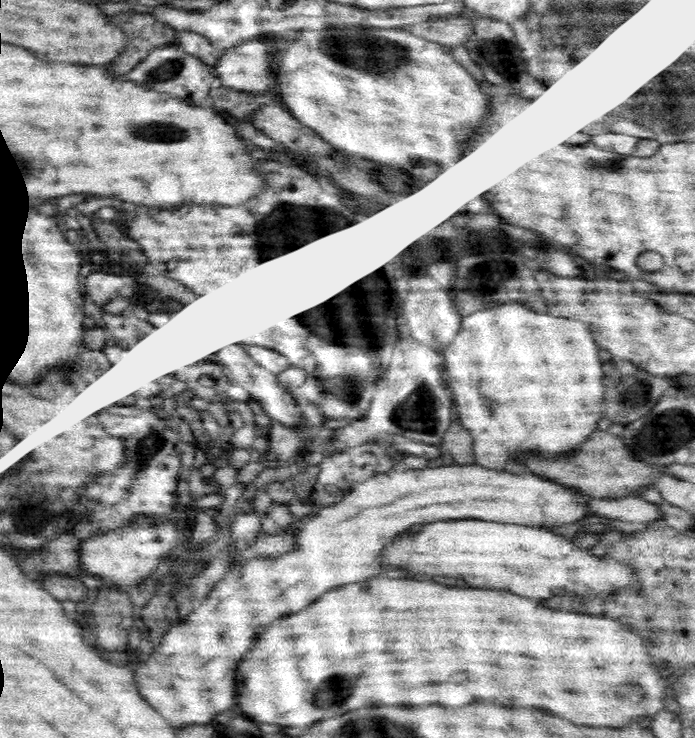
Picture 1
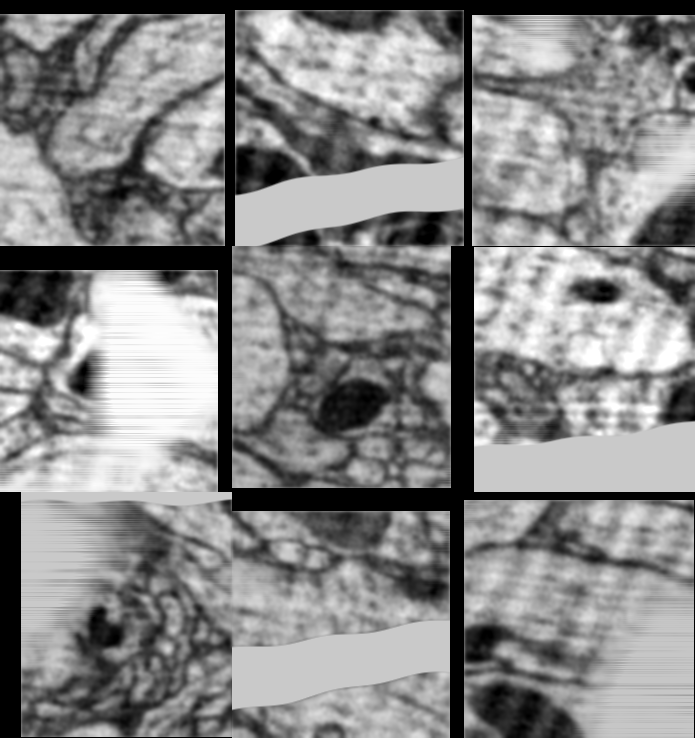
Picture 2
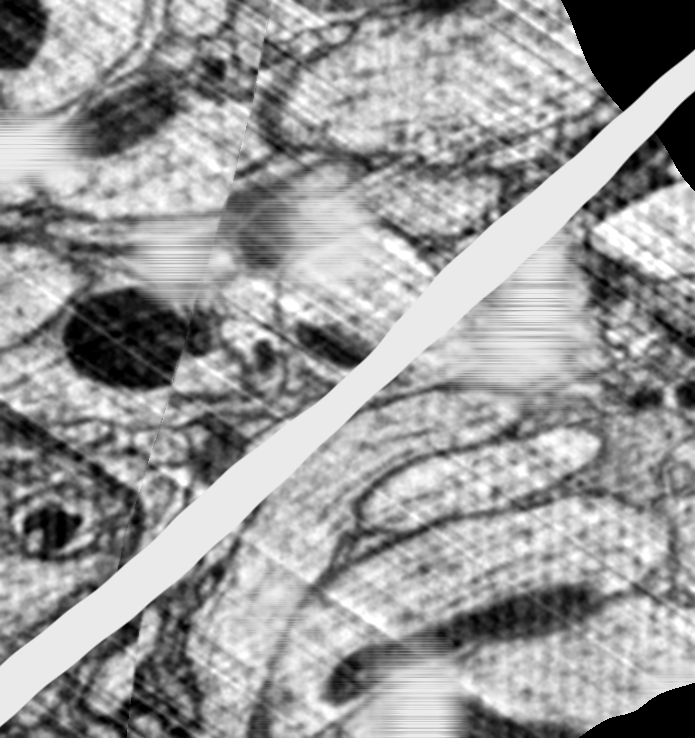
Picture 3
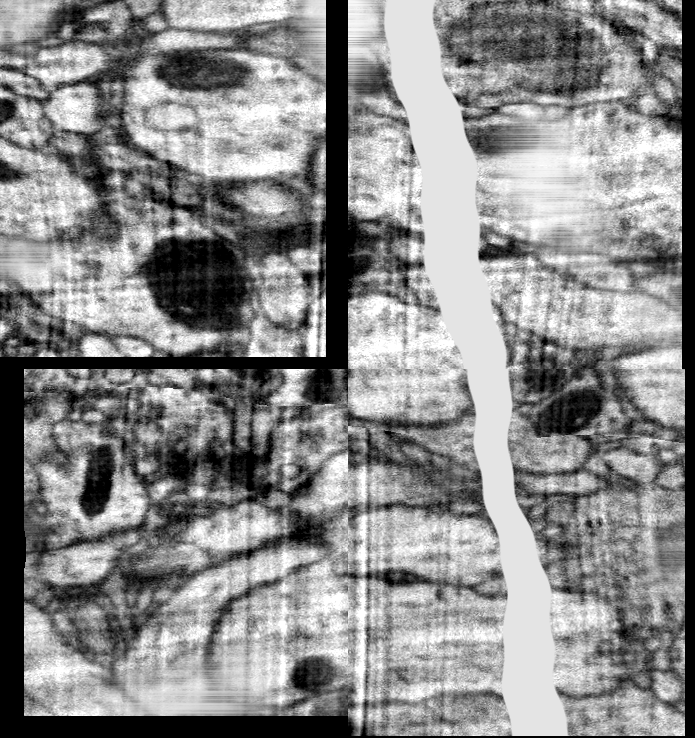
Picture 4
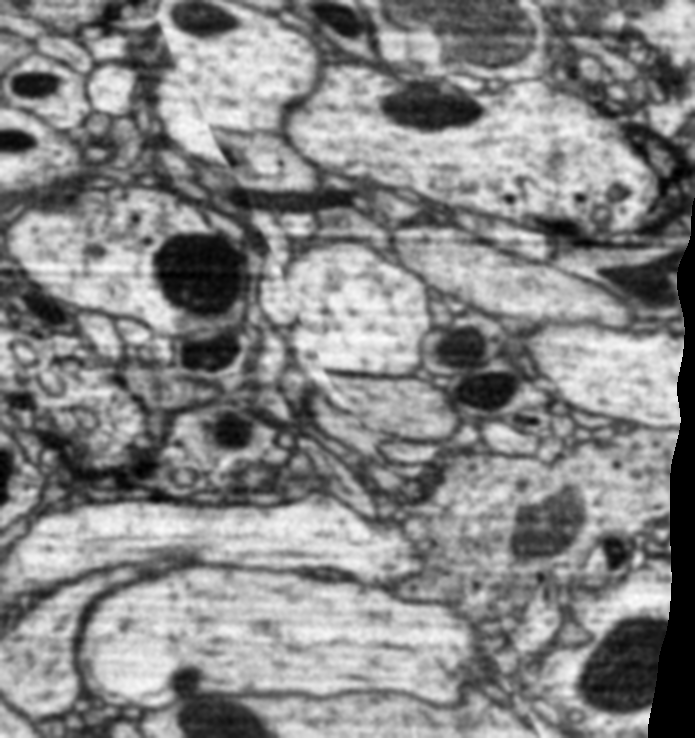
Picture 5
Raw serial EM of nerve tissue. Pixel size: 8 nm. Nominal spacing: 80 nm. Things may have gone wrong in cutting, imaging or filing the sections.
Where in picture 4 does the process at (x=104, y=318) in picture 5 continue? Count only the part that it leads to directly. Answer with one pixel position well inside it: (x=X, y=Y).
(x=98, y=347)

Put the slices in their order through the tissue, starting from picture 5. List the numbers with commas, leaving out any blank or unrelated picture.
5, 4, 1, 2, 3

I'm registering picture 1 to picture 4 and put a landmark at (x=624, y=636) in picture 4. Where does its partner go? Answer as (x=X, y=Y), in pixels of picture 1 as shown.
(x=631, y=668)

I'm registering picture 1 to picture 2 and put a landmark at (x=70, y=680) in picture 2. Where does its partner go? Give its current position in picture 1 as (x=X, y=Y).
(x=130, y=481)

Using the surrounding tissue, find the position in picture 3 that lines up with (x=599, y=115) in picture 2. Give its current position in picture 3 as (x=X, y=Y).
(x=624, y=477)

